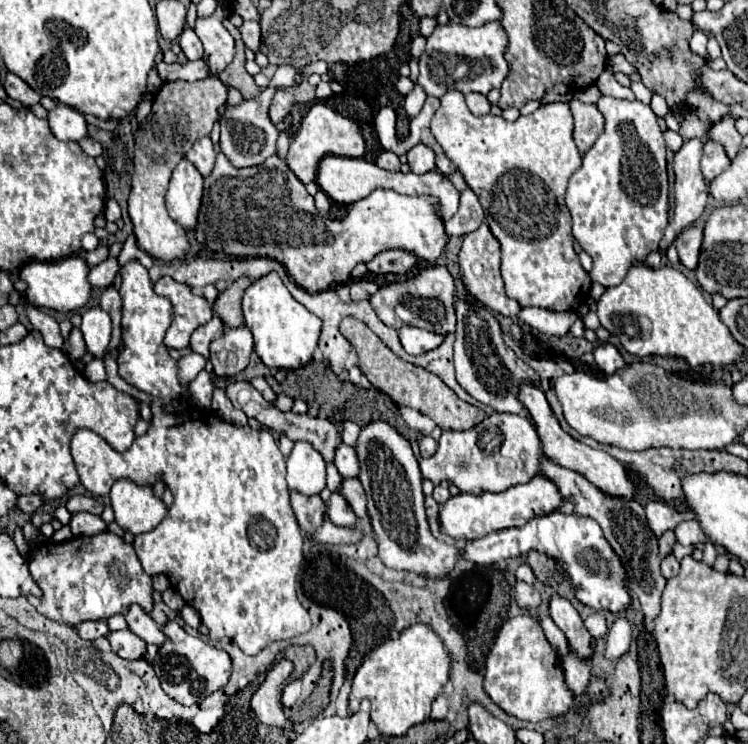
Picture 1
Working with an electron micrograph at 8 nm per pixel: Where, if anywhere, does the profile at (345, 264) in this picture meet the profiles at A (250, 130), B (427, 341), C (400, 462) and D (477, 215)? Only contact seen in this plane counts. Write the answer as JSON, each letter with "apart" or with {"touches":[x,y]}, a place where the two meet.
{"A":{"touches":[243,167]},"B":"apart","C":"apart","D":{"touches":[445,227]}}

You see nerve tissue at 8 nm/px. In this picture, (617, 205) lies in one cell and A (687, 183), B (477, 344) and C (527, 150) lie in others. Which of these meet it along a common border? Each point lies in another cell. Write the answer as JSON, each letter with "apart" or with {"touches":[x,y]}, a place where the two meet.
{"A":{"touches":[664,231]},"B":"apart","C":{"touches":[564,197]}}

